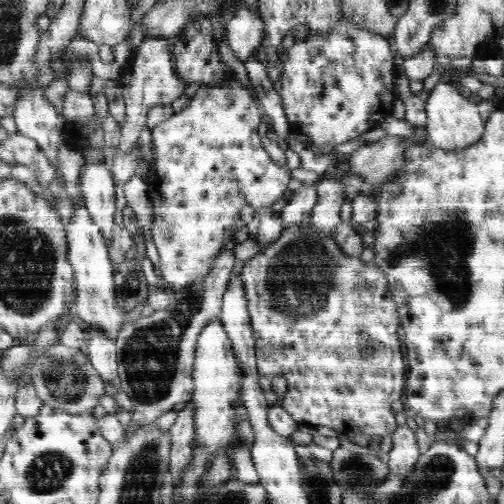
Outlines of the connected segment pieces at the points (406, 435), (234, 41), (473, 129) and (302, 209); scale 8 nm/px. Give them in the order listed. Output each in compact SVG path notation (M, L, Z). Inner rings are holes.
M408 425L398 426L392 433L393 445L388 453L389 471L405 479L420 456L416 434Z
M240 3L231 20L225 24L226 45L232 53L244 62L253 56L254 48L262 46L262 40L266 36L264 31L264 19L259 12L249 10L247 6Z
M441 79L429 92L426 101L427 124L421 131L428 134L428 142L432 146L441 150L452 151L471 147L472 144L480 142L488 117L500 102L496 96L472 102L464 92L450 85L448 79Z
M301 185L291 196L284 210L280 212L285 227L302 224L318 203L318 189L314 185Z

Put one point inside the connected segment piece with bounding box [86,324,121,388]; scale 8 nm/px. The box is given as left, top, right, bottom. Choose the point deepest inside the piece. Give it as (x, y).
(102, 352)

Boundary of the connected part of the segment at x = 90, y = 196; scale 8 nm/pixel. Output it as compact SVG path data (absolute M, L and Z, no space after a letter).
M89 162L81 165L79 185L93 222L100 228L107 245L112 244L116 224L115 180L106 162Z

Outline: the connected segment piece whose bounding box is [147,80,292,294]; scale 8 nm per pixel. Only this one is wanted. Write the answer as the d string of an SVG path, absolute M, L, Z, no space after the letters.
M234 80L218 86L196 87L194 98L180 114L174 113L151 130L154 166L147 173L147 194L154 206L152 237L160 254L162 278L174 294L211 274L224 248L224 234L240 220L243 206L250 205L255 210L272 206L288 190L291 169L287 165L278 166L263 147L258 136L260 116L258 98L242 82Z

